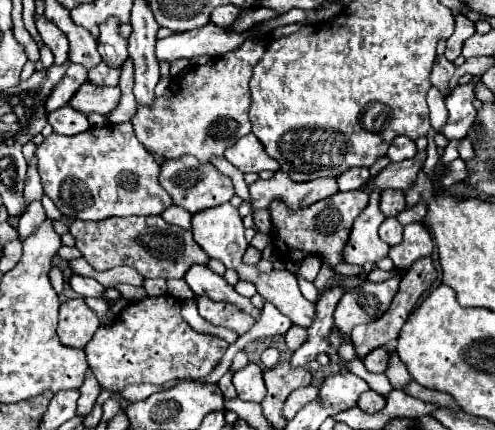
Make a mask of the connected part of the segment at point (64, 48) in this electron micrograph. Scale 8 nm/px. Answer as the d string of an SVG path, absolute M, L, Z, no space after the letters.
M36 16L36 28L44 40L44 44L52 50L54 54L54 64L64 64L68 62L68 38L62 34L58 26L48 22L44 16Z

